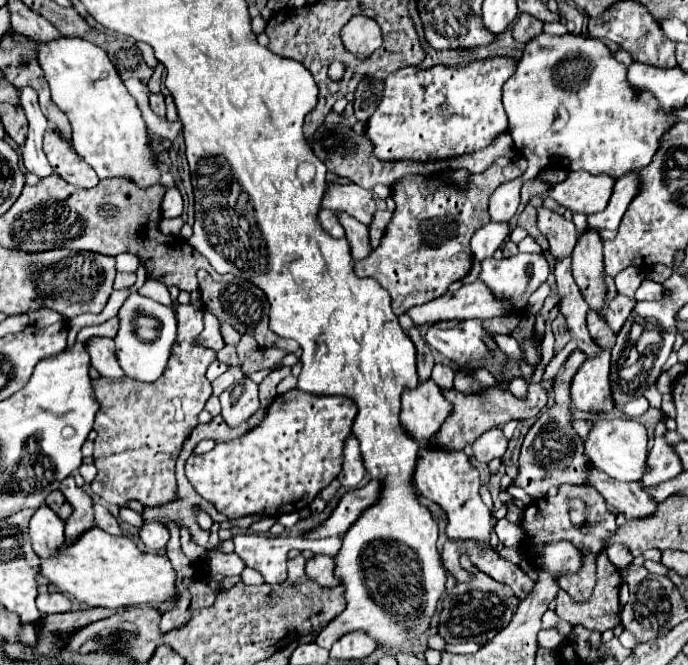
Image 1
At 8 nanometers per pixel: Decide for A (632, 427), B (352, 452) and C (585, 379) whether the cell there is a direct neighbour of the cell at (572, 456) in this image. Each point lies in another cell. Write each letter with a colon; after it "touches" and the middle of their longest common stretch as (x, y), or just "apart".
A: touches (584, 454)
B: apart
C: touches (572, 380)

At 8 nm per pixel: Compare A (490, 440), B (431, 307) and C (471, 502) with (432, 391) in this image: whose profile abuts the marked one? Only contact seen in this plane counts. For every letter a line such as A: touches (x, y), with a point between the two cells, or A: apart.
A: apart
B: apart
C: touches (426, 438)

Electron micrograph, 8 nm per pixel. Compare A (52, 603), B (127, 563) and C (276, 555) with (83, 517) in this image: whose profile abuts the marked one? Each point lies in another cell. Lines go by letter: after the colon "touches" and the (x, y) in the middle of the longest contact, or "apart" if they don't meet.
A: apart
B: touches (79, 533)
C: apart

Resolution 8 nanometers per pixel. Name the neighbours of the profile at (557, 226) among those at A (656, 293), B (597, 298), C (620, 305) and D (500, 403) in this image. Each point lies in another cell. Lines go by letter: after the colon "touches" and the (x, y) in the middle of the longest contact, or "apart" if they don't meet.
A: apart
B: touches (574, 246)
C: apart
D: apart

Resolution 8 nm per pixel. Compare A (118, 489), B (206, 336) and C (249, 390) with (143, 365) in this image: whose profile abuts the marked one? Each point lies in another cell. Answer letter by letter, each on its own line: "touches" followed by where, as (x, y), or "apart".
A: touches (169, 355)
B: apart
C: apart

